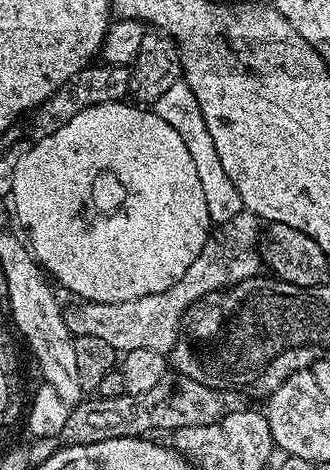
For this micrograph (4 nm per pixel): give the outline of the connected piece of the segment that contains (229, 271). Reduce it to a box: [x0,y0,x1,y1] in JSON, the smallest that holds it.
[63,209,263,353]

